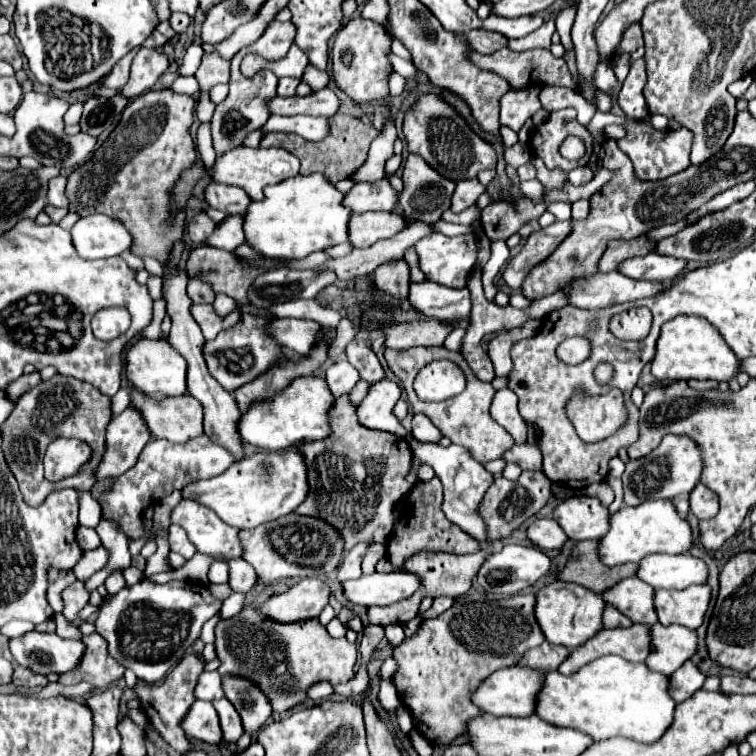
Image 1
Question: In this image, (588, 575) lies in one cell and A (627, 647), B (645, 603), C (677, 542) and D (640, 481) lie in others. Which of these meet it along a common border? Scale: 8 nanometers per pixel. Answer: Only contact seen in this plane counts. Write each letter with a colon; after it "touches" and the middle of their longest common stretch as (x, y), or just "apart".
A: apart
B: touches (617, 583)
C: touches (609, 565)
D: apart

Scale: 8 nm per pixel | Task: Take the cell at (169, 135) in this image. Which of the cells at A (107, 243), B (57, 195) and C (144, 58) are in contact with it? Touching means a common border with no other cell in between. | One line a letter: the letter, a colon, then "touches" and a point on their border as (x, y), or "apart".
A: touches (114, 219)
B: touches (65, 192)
C: touches (140, 94)

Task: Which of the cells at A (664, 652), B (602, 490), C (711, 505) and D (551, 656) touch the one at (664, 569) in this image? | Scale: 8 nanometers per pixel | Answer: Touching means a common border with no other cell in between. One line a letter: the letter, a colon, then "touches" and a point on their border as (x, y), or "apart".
A: apart
B: apart
C: apart
D: apart

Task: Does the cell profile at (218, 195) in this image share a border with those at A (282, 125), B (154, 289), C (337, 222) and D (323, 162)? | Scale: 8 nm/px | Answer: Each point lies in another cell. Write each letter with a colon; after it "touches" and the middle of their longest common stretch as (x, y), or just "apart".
A: apart
B: apart
C: touches (247, 209)
D: apart

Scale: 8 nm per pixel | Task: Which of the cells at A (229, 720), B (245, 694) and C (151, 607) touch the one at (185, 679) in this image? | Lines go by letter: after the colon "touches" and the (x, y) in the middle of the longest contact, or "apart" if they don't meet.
A: apart
B: apart
C: touches (175, 665)

